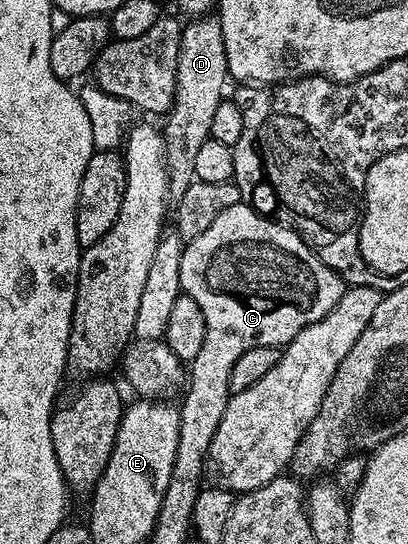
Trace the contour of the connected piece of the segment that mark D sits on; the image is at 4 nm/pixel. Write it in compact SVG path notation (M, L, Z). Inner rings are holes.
M197 17L181 28L181 44L177 58L177 88L173 106L164 120L165 170L169 173L169 199L176 201L187 193L187 185L195 182L195 156L209 138L215 109L219 109L225 91L225 79L230 78L227 49L223 41L221 20L217 17Z

